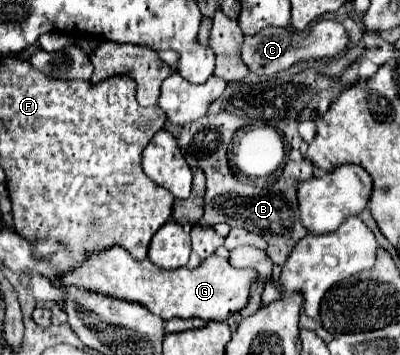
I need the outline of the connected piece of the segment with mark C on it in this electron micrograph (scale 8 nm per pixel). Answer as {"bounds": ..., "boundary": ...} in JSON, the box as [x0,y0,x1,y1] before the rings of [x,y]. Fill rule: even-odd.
{"bounds":[242,19,348,75],"boundary":[[[330,19],[318,21],[312,27],[312,31],[306,35],[298,35],[294,31],[280,29],[280,27],[266,27],[260,33],[256,33],[254,37],[244,37],[242,61],[256,75],[274,75],[278,71],[290,69],[300,59],[332,57],[332,55],[344,51],[346,45],[348,45],[348,33],[344,31],[342,25],[338,25],[338,21],[330,21]]]}

